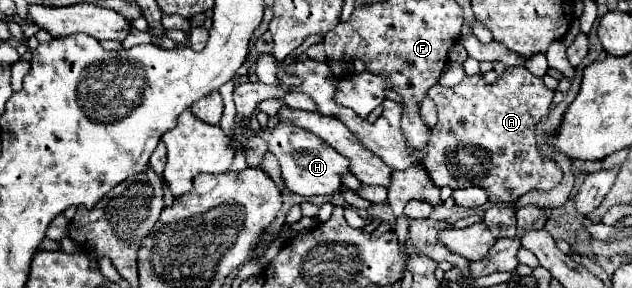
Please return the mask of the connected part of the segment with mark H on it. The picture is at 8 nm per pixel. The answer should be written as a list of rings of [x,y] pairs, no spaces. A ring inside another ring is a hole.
[[[237,119],[233,133],[235,133],[237,141],[241,141],[239,145],[243,147],[249,167],[261,165],[263,153],[271,151],[281,165],[281,175],[283,175],[285,185],[291,193],[297,193],[303,197],[315,197],[315,195],[335,195],[341,191],[343,173],[349,173],[349,161],[341,153],[331,149],[323,139],[315,137],[311,131],[305,131],[305,129],[295,127],[291,123],[277,123],[273,129],[265,127],[255,137],[245,139],[241,127],[243,127],[243,121]],[[277,149],[279,149],[279,153],[277,153]],[[289,149],[297,149],[297,151],[289,151]]]

